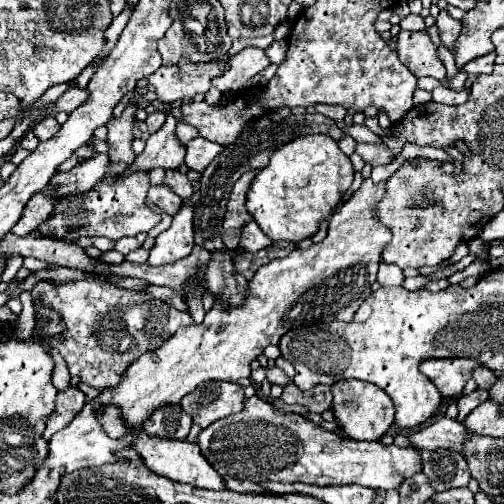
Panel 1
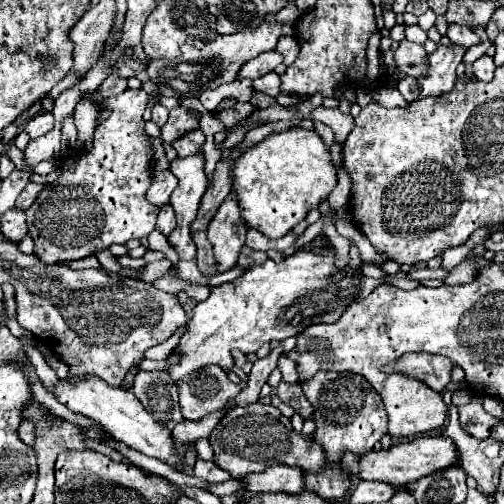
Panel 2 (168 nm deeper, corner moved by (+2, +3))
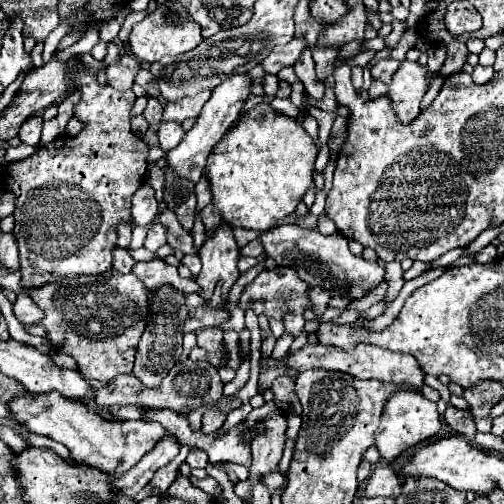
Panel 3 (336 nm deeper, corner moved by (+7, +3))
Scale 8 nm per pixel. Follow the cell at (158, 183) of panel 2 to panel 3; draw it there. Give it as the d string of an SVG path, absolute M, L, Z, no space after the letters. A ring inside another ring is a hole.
M145 183L141 185L135 195L133 195L133 207L131 207L133 223L135 225L147 225L153 221L157 215L157 199L155 199L155 189Z

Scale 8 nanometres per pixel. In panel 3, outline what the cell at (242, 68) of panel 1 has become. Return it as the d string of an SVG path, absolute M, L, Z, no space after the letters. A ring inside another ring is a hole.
M293 39L293 41L289 41L287 45L277 45L277 49L273 49L273 51L261 61L261 65L263 65L263 69L265 69L267 73L277 75L283 67L293 65L293 63L299 59L299 55L301 55L301 51L303 51L305 47L307 47L307 45L305 45L303 39Z

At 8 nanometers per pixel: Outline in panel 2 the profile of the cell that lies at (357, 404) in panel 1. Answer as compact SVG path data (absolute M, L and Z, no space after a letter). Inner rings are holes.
M318 371L314 377L310 377L310 381L300 383L300 387L314 407L312 421L316 423L316 429L312 433L312 439L318 441L318 445L326 453L324 469L320 469L318 473L304 473L304 489L314 491L326 501L340 501L352 483L352 475L340 465L344 453L364 457L386 435L388 415L384 411L382 397L366 379L356 373Z

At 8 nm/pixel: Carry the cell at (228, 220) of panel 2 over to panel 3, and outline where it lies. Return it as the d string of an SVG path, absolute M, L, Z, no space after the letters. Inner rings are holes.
M223 221L211 231L213 235L199 249L203 269L195 277L197 283L203 287L201 293L203 299L209 299L217 285L221 285L223 293L229 293L233 283L239 279L239 271L237 271L239 247L233 235L233 227L229 227Z

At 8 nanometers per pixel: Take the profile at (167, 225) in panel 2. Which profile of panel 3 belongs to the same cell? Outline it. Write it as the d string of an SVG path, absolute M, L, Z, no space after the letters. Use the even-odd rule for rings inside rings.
M153 223L151 225L151 231L147 233L147 239L145 239L145 247L149 251L157 251L161 245L167 243L167 227L163 223Z

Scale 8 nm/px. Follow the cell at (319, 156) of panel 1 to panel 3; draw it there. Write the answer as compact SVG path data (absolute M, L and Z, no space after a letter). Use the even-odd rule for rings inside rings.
M259 103L257 107L243 113L233 125L233 129L229 129L229 133L215 147L215 153L209 157L209 167L207 167L213 201L223 221L227 221L231 227L253 229L253 231L269 231L277 227L279 221L295 213L299 201L313 185L317 151L319 149L313 137L295 119L275 113L267 103Z

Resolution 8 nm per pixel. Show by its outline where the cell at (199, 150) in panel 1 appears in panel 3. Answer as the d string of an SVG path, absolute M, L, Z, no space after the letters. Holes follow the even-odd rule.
M161 121L157 135L159 135L161 149L167 153L169 149L173 149L173 147L177 147L181 143L181 139L185 137L185 131L183 131L183 127L179 123L173 123L173 121L165 123L165 121Z

